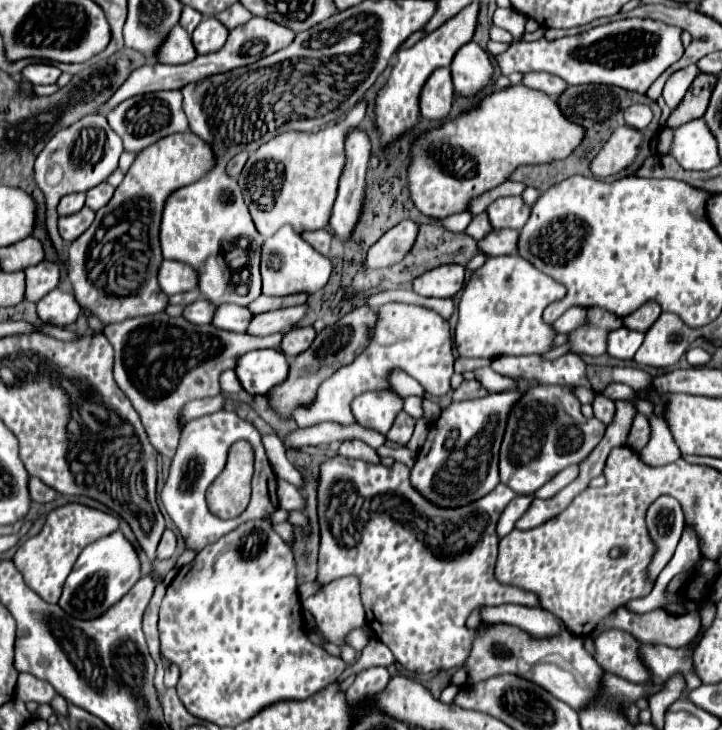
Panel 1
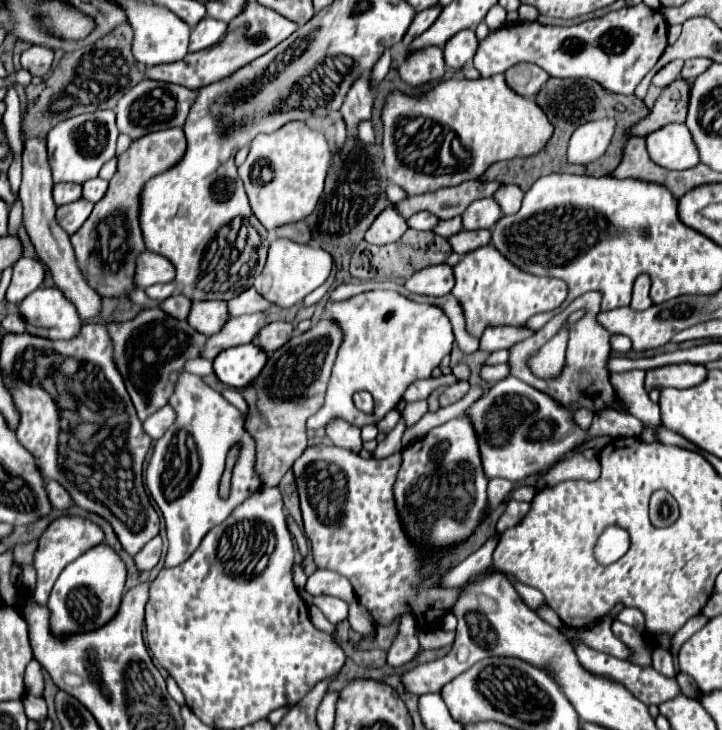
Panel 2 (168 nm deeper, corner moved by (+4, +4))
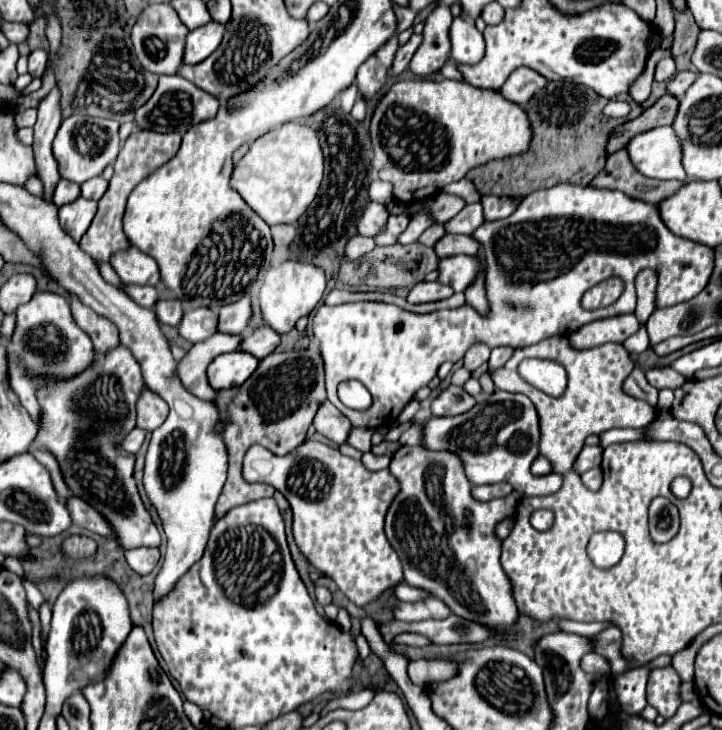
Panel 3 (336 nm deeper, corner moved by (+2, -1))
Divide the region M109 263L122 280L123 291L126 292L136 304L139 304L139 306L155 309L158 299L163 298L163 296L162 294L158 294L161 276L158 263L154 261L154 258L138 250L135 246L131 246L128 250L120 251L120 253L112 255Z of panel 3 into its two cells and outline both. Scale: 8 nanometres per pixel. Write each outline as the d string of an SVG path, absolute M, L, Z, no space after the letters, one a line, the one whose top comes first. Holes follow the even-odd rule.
M131 246L111 256L109 262L121 278L123 285L148 285L158 287L161 284L160 269L154 258Z
M123 285L123 291L144 308L155 309L158 299L163 298L162 294L158 294L160 288L148 285Z

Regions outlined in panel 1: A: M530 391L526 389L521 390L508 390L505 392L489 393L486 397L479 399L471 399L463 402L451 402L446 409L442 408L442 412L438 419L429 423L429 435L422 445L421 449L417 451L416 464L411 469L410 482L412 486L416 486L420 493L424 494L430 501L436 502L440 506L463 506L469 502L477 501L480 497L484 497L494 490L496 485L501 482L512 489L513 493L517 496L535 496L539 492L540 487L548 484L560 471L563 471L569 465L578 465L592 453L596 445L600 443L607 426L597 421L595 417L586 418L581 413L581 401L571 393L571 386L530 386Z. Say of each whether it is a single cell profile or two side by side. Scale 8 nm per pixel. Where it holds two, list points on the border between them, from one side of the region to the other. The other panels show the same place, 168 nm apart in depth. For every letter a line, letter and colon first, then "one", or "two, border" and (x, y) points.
A: two, border (525, 391), (507, 417), (503, 438), (497, 452), (498, 478), (500, 481)

